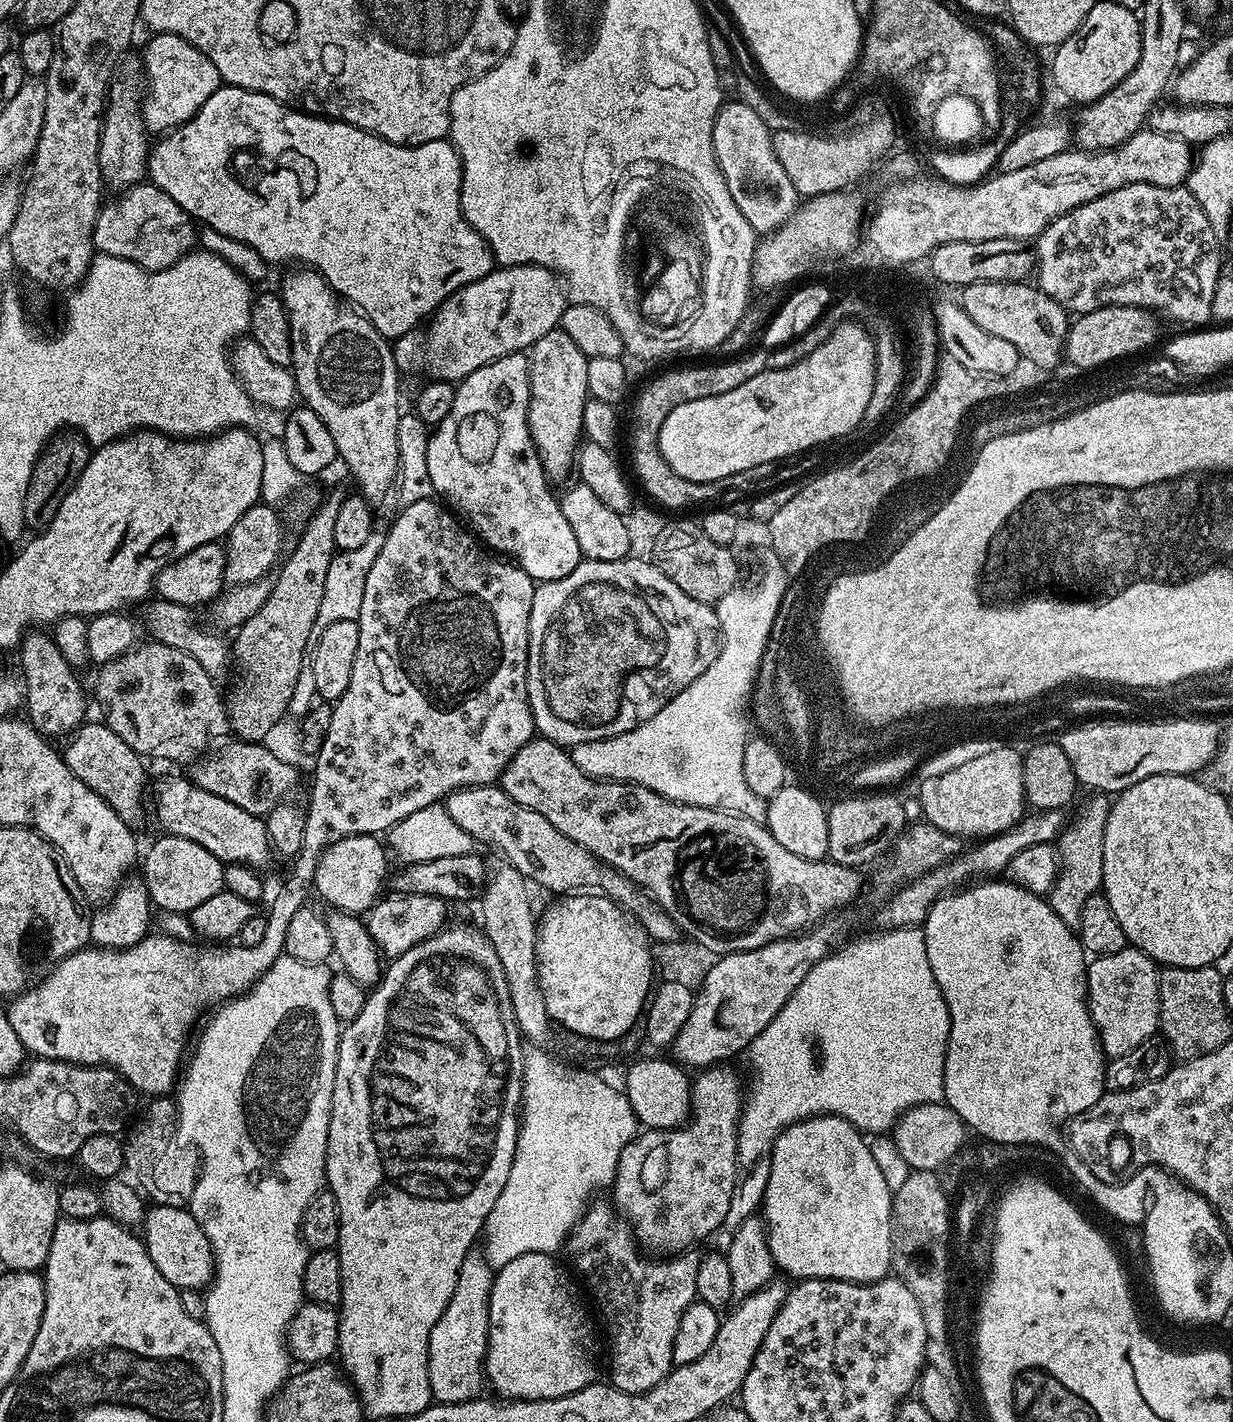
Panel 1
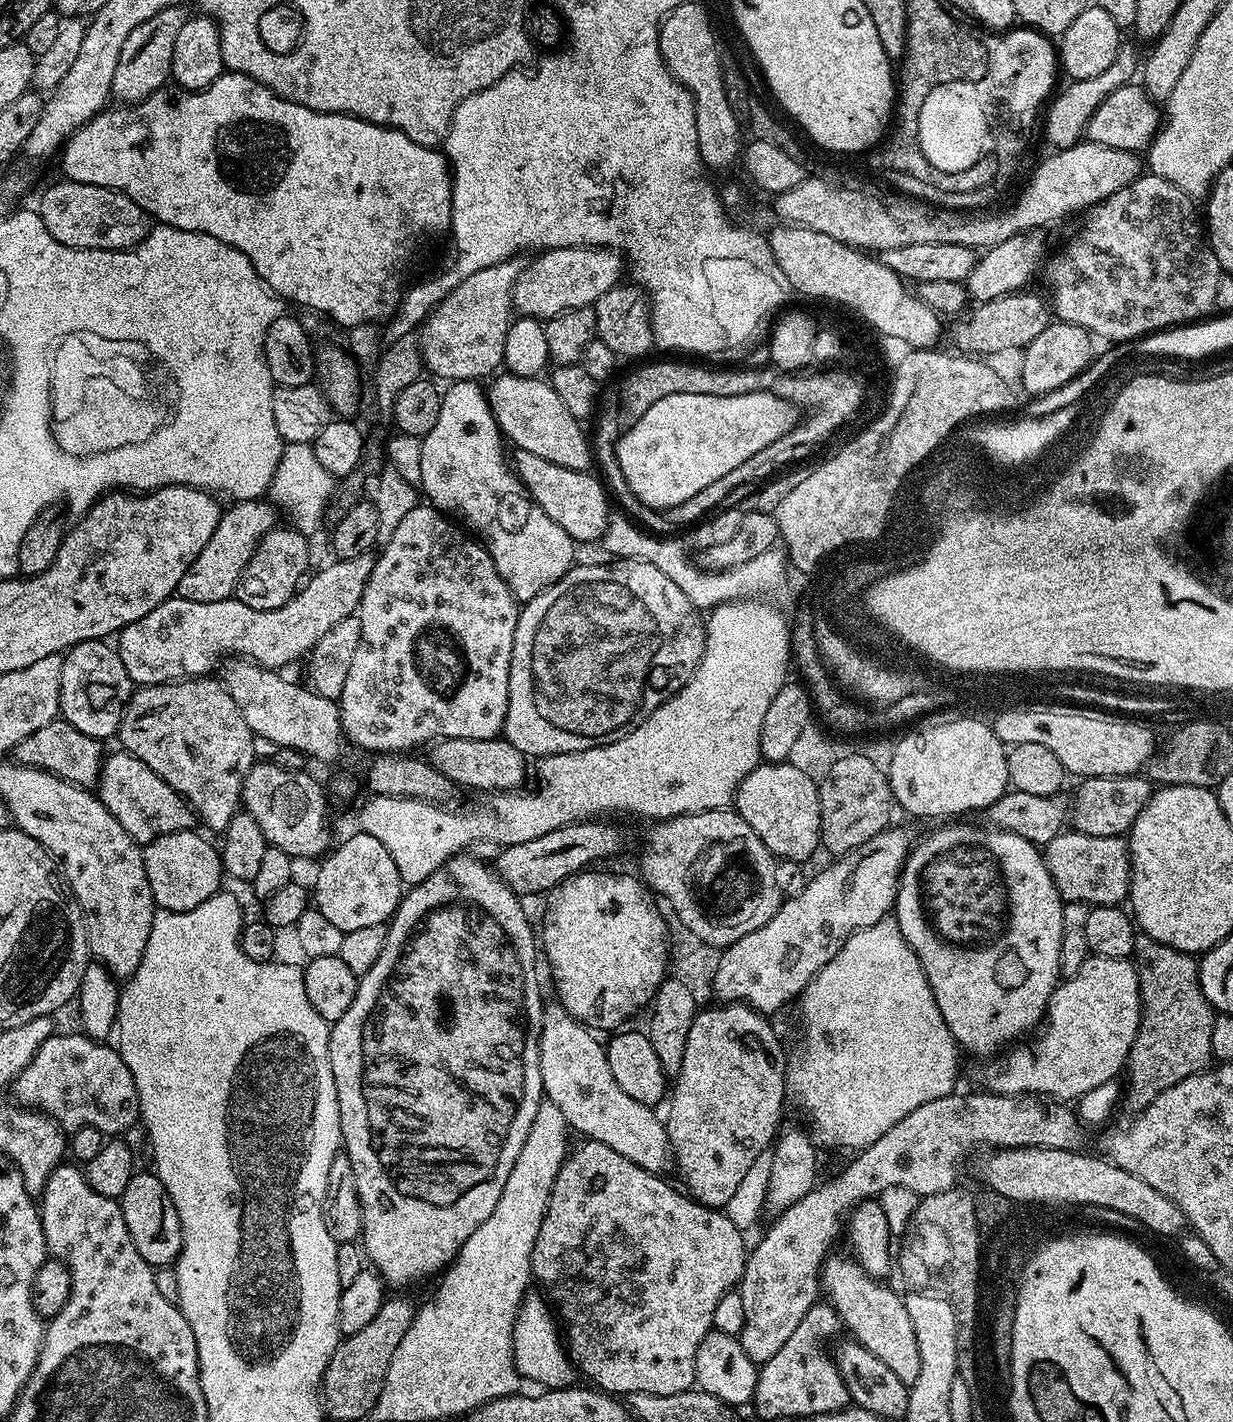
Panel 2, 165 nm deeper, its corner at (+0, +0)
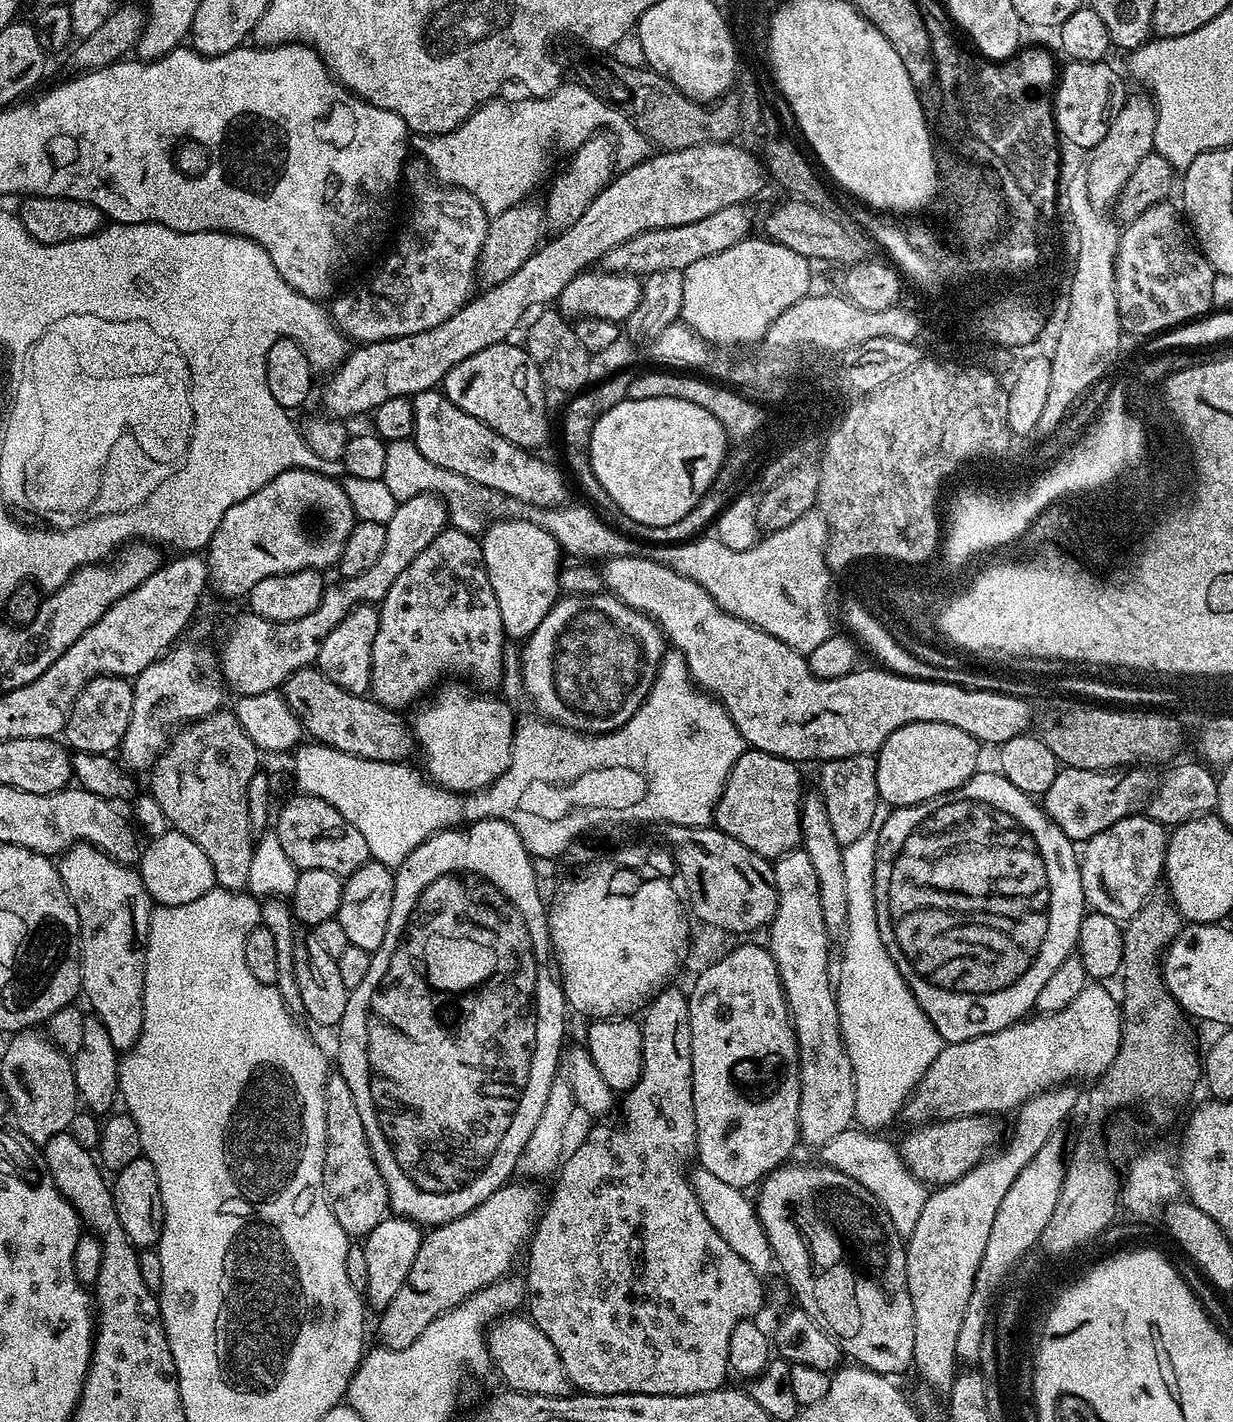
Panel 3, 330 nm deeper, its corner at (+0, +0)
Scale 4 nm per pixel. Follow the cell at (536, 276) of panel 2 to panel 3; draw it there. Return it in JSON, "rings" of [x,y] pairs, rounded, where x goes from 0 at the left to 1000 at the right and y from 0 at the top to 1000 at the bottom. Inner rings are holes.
{"rings":[[[607,143],[586,145],[586,148],[579,148],[579,150],[573,150],[573,153],[566,153],[566,156],[560,156],[556,159],[546,160],[531,160],[526,163],[517,165],[501,173],[498,173],[488,182],[488,188],[491,191],[504,191],[517,195],[530,193],[534,190],[550,190],[554,191],[563,184],[573,180],[585,180],[592,173],[599,169],[607,168],[610,160],[610,149]]]}

